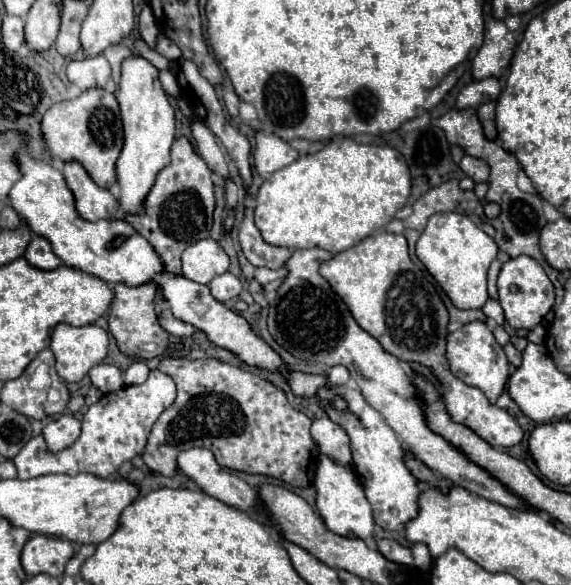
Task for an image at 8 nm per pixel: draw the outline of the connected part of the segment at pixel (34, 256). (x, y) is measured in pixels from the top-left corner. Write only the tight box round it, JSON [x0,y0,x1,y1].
[25,236,61,270]

